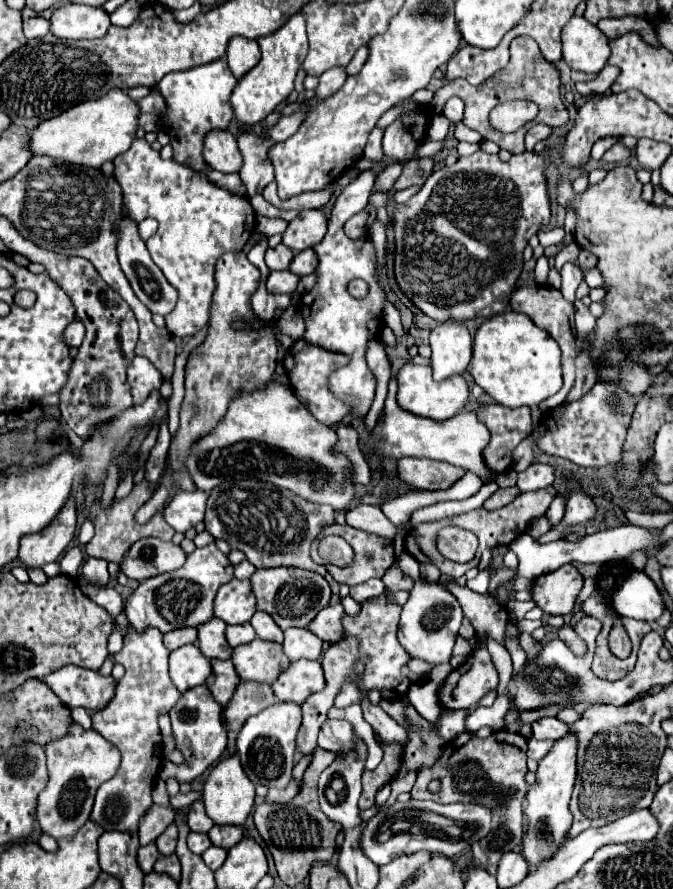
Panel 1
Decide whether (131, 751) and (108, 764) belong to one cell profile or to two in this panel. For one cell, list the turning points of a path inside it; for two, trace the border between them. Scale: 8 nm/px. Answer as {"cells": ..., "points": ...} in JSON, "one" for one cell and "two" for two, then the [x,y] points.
{"cells":"two","points":[[90,819],[98,788],[104,782],[114,777],[121,762],[120,751],[101,734],[98,734],[96,730],[92,729]]}

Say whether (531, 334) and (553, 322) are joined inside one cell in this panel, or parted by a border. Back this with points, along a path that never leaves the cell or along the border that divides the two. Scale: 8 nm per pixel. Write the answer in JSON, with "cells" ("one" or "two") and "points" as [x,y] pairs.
{"cells":"two","points":[[508,308],[514,310],[514,312],[527,314],[540,328],[543,328],[556,340],[561,350],[563,379]]}

